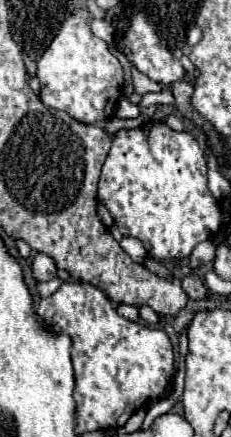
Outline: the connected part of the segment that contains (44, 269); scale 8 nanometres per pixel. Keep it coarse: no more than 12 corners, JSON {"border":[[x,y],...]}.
{"border":[[36,254],[32,274],[38,282],[56,276],[56,264],[46,254]]}

